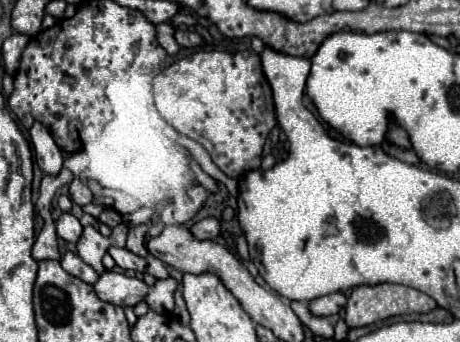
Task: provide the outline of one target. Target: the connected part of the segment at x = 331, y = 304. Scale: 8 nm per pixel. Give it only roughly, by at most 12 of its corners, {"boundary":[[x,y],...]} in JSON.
{"boundary":[[342,292],[312,300],[314,316],[330,316],[346,306]]}

